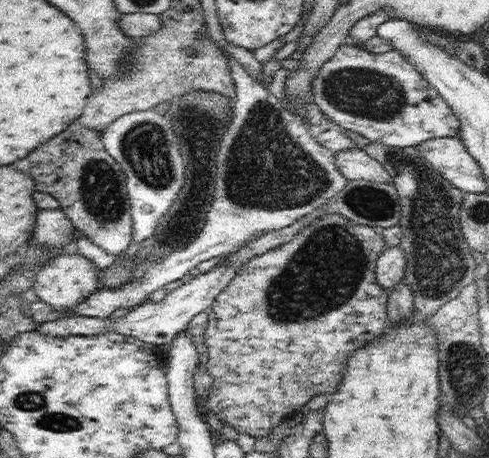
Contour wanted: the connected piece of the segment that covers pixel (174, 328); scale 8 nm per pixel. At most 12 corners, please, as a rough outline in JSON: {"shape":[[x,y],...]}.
{"shape":[[217,264],[132,307],[123,318],[75,315],[33,331],[56,337],[113,331],[170,345],[241,266]]}

